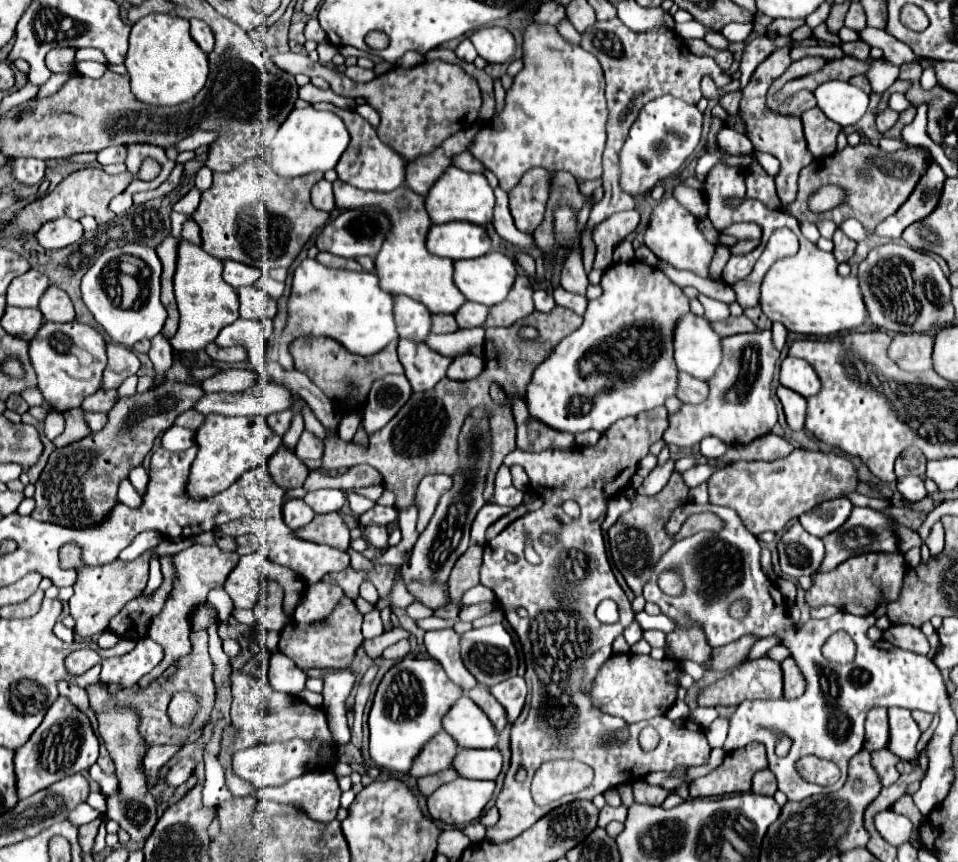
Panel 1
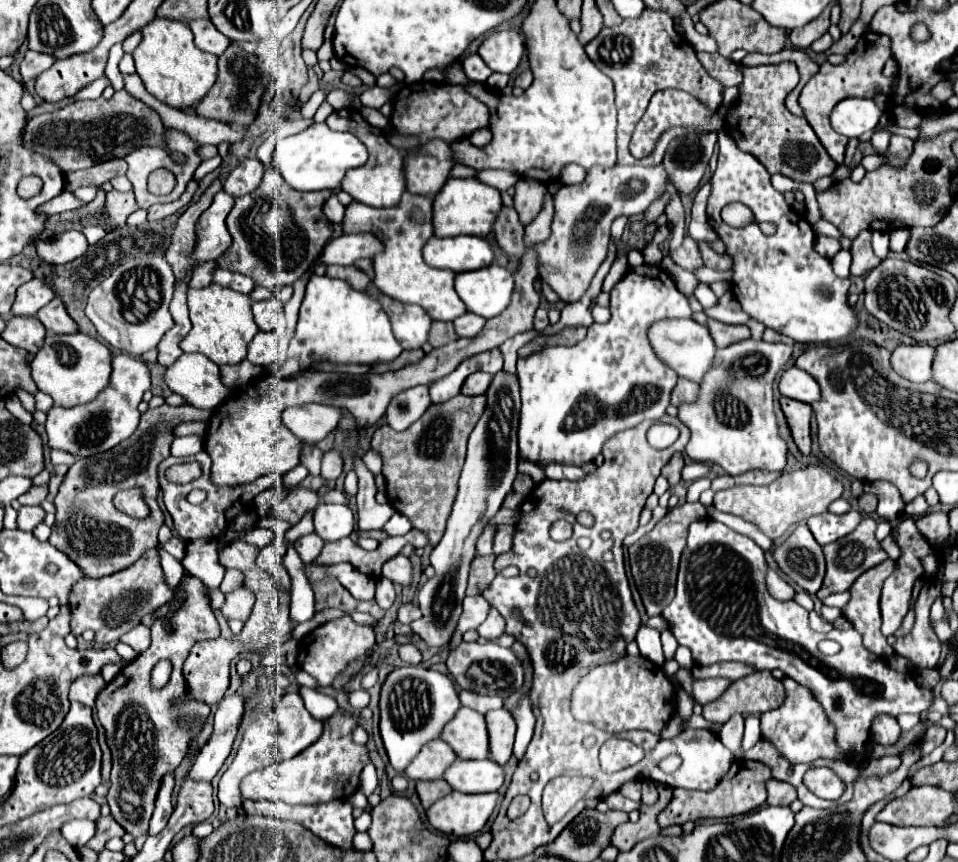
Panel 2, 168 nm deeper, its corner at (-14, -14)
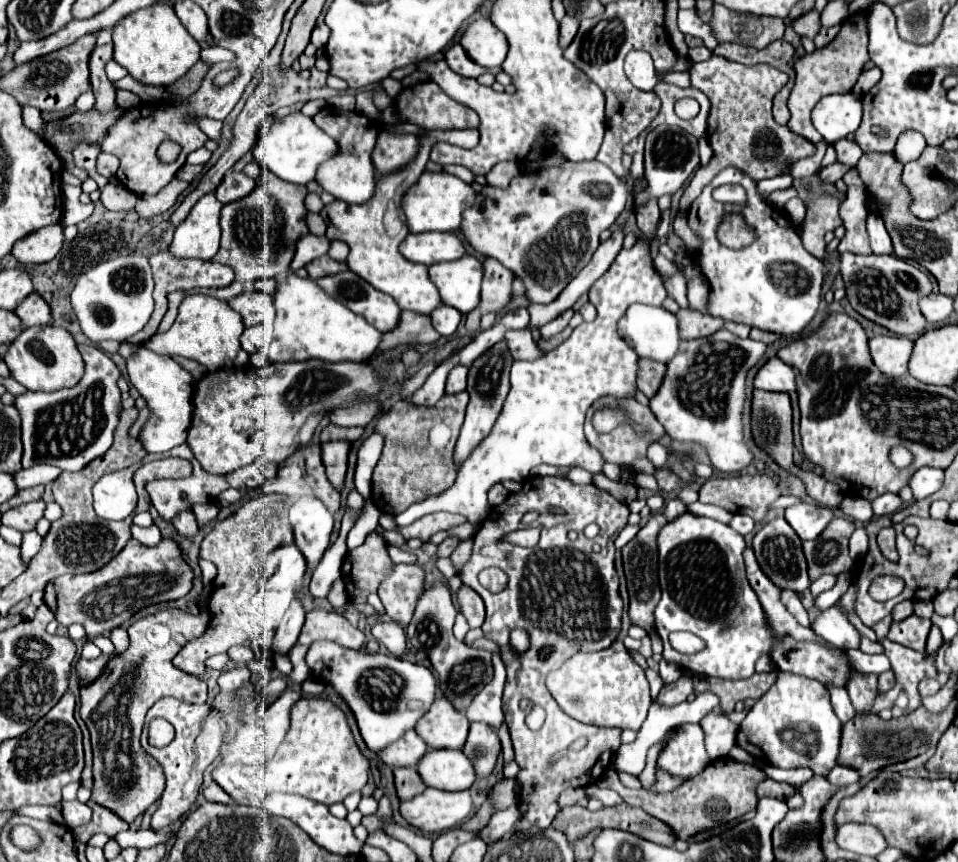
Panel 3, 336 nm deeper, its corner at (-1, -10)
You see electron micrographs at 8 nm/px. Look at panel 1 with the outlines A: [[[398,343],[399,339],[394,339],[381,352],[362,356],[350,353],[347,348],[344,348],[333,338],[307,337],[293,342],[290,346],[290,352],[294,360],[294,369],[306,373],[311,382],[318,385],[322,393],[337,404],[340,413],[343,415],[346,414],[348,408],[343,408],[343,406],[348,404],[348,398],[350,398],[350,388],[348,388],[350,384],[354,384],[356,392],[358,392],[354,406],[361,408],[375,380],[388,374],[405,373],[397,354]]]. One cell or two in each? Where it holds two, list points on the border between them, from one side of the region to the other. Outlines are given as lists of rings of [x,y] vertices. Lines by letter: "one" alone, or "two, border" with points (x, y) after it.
A: one

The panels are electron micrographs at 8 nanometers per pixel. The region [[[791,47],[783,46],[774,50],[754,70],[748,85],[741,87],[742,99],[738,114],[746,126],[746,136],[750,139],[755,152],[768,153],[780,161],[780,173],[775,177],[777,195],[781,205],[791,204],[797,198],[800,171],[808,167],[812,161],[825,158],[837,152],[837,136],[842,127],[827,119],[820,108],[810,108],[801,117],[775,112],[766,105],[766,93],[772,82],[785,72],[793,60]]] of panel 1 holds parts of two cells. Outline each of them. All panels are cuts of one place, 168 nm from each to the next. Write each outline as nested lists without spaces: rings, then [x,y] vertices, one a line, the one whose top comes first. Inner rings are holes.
[[[788,46],[778,48],[758,65],[748,85],[741,87],[742,99],[738,110],[738,114],[742,118],[742,122],[744,122],[744,126],[746,126],[746,136],[750,139],[754,151],[768,153],[780,161],[780,173],[775,177],[775,185],[778,198],[783,207],[791,204],[797,198],[800,171],[816,160],[812,152],[808,150],[801,117],[775,112],[766,105],[766,93],[770,85],[793,62],[790,56],[790,49],[791,47]]]
[[[810,108],[801,115],[803,132],[808,150],[816,160],[825,158],[837,152],[837,136],[842,127],[827,119],[820,108]]]

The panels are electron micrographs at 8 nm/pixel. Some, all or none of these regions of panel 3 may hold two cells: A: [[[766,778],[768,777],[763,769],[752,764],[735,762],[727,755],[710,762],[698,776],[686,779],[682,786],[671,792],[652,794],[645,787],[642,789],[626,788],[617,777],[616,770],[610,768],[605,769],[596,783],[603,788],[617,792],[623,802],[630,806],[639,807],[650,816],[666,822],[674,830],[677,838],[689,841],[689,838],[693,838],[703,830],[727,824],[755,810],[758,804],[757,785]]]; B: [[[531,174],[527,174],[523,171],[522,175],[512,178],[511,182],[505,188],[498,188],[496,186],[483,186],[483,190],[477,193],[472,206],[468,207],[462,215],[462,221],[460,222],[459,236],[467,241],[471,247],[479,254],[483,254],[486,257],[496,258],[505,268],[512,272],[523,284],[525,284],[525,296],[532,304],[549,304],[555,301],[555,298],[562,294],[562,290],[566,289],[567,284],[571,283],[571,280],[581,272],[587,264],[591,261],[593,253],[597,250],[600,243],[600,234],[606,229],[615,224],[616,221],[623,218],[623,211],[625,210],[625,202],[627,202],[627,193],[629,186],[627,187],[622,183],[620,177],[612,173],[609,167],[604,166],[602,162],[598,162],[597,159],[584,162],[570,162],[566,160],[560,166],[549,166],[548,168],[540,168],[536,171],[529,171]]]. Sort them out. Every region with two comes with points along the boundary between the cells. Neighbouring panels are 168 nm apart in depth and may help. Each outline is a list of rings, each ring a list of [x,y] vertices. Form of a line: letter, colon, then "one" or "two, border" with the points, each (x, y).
A: one
B: one

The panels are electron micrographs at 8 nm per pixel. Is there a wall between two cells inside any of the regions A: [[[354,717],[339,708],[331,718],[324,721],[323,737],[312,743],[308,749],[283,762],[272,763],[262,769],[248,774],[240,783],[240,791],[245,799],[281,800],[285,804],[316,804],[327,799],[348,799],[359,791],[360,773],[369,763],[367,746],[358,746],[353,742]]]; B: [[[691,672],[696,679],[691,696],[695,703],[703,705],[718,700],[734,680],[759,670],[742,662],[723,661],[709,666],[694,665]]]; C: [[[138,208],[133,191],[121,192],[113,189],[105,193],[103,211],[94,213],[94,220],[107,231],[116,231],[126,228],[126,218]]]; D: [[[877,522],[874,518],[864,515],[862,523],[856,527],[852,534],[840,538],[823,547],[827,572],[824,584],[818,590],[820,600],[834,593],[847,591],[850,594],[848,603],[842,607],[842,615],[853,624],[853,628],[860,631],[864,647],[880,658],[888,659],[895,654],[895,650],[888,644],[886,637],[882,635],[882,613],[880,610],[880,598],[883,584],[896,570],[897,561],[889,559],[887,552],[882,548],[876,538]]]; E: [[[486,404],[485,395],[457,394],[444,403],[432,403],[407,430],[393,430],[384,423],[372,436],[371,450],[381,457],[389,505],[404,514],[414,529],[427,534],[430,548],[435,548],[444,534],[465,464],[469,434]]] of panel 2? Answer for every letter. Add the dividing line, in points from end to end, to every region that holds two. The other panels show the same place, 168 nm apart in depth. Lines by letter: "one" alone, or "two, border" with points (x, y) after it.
A: one
B: two, border (696, 679), (722, 675), (732, 681)
C: one
D: two, border (888, 559), (870, 567), (847, 591)
E: one

